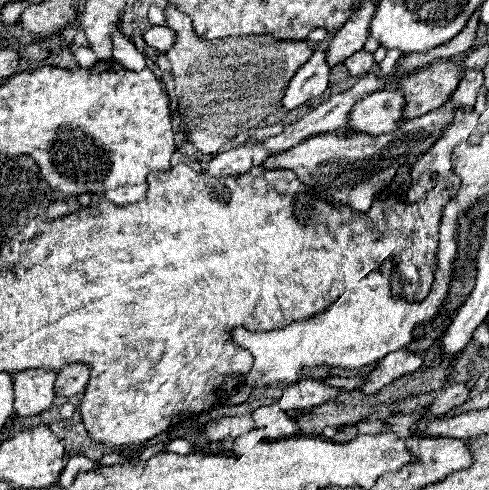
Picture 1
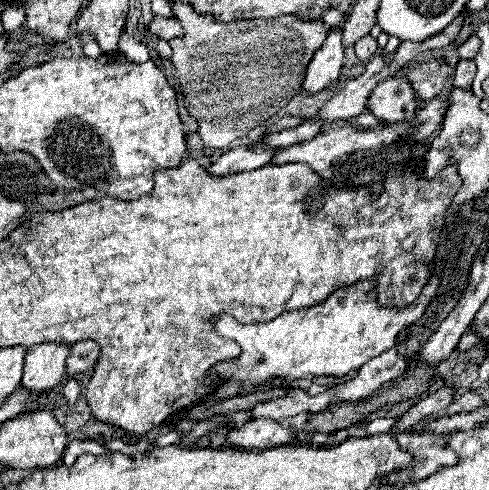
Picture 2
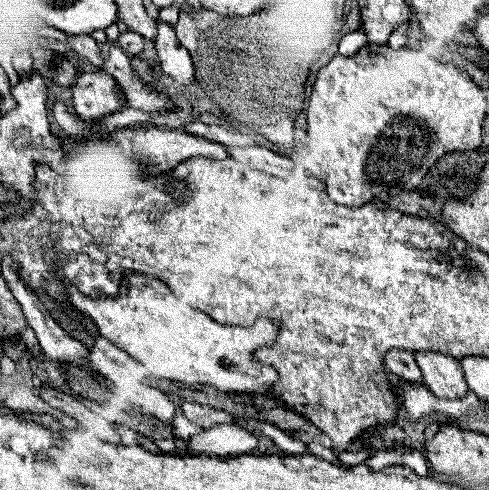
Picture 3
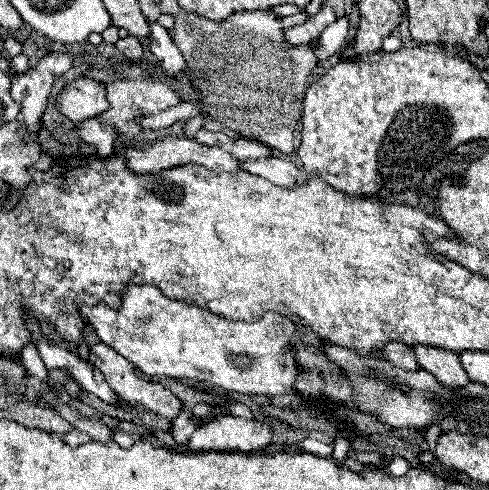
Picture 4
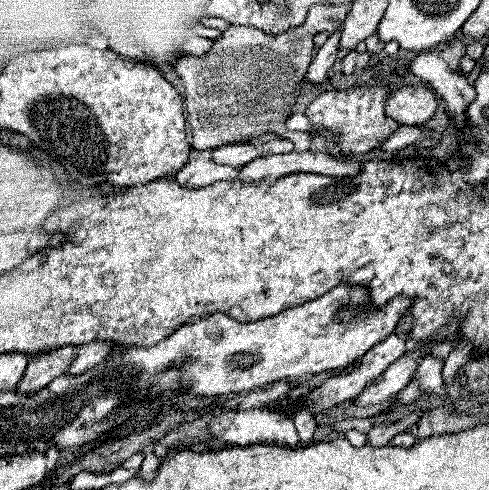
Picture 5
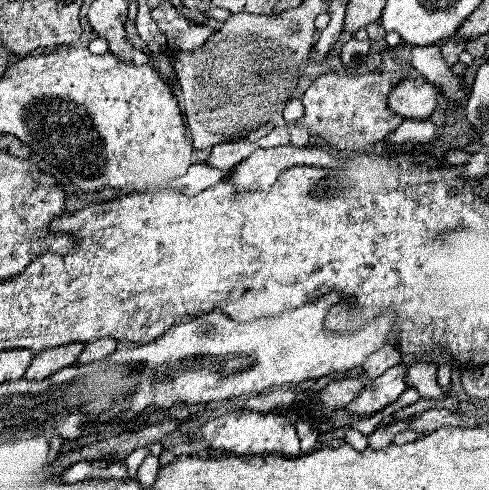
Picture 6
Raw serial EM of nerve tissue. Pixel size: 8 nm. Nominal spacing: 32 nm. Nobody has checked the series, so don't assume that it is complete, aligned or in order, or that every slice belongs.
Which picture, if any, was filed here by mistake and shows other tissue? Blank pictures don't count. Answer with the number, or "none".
none

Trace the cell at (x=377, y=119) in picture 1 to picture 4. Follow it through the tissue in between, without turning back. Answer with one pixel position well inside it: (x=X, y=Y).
(x=82, y=99)

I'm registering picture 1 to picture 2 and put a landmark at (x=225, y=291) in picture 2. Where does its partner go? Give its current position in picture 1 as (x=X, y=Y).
(x=237, y=301)

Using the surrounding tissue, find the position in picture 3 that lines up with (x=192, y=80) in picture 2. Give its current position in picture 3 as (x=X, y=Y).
(x=294, y=74)

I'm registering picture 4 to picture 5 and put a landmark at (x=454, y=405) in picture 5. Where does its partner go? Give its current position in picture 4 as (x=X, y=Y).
(x=31, y=403)

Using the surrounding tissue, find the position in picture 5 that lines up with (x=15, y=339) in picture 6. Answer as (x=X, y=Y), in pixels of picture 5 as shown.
(x=11, y=340)

